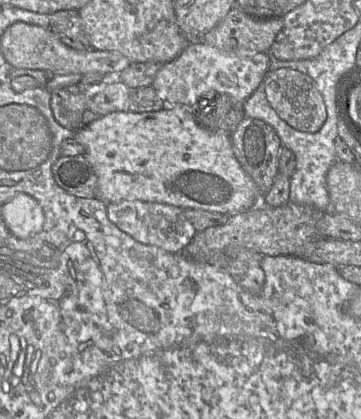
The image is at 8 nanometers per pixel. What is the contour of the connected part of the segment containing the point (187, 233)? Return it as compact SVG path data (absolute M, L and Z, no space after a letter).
M140 200L107 204L109 220L136 241L160 247L170 253L182 252L193 240L197 231L187 219L184 209L164 203Z

